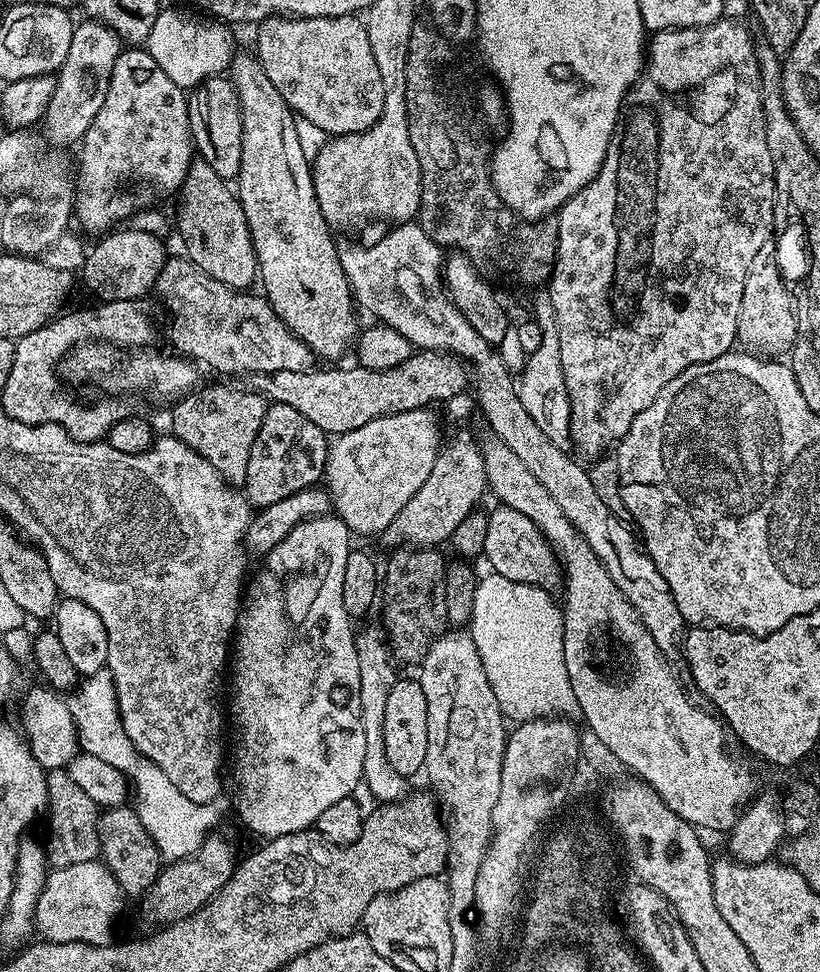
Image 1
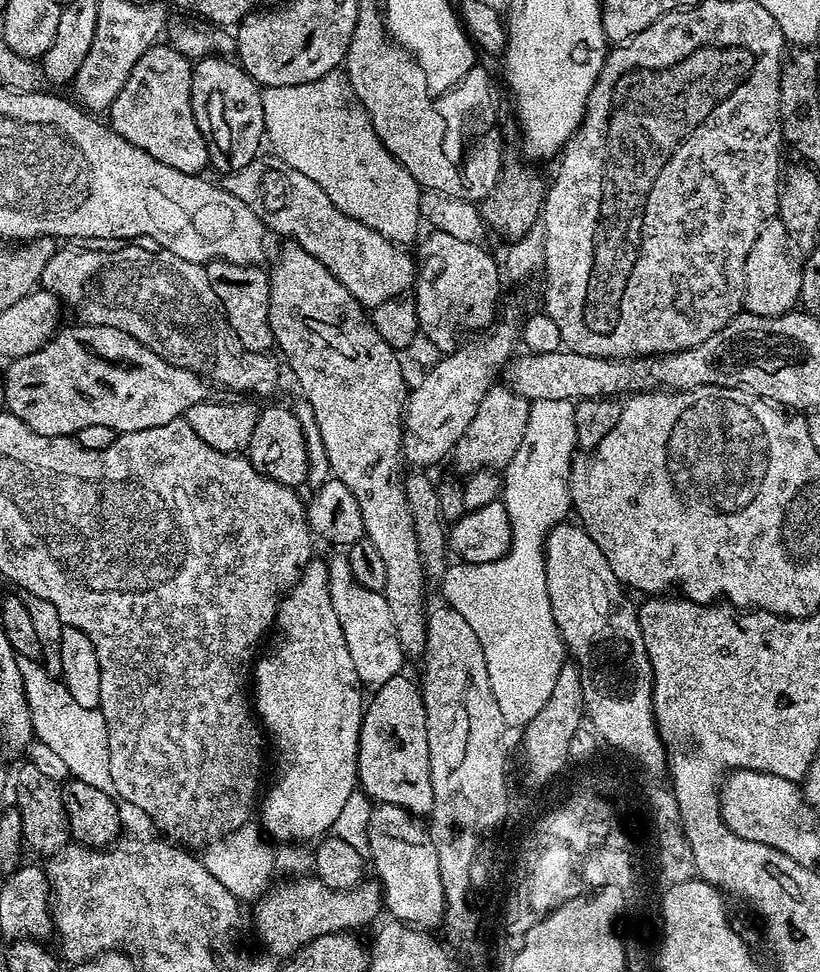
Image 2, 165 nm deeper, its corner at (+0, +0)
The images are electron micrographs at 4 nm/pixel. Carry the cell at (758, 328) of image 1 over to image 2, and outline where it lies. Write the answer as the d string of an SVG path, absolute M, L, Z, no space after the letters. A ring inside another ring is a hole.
M779 218L768 220L758 230L758 238L754 238L750 254L746 254L743 307L747 311L759 316L784 316L800 304L804 270L795 255L793 237Z

